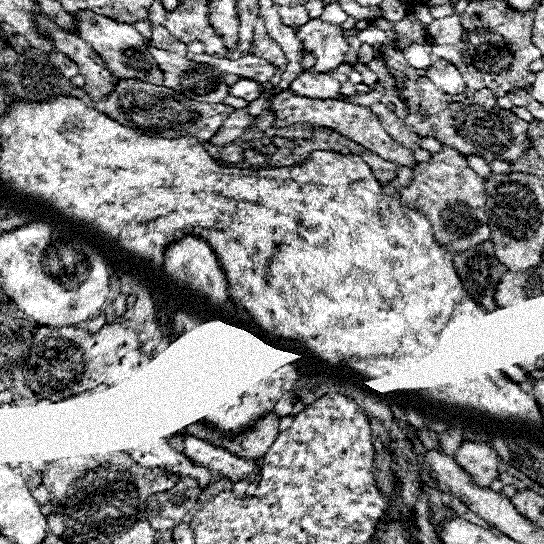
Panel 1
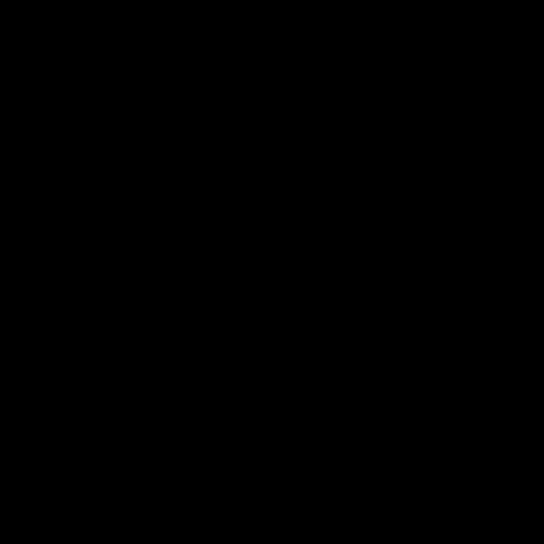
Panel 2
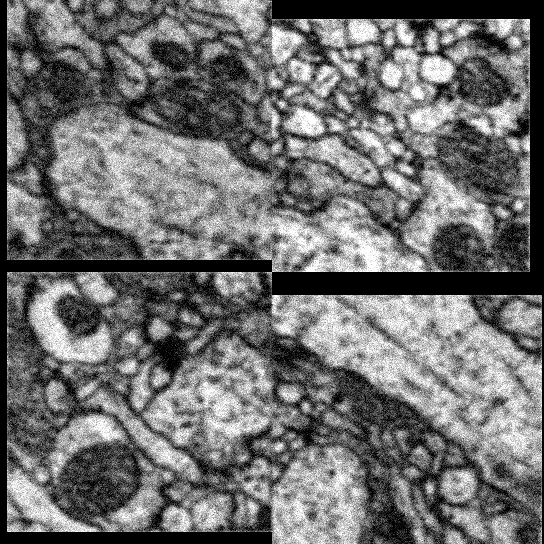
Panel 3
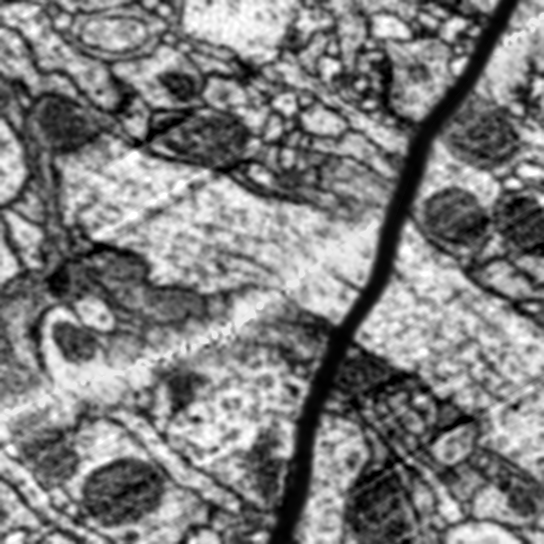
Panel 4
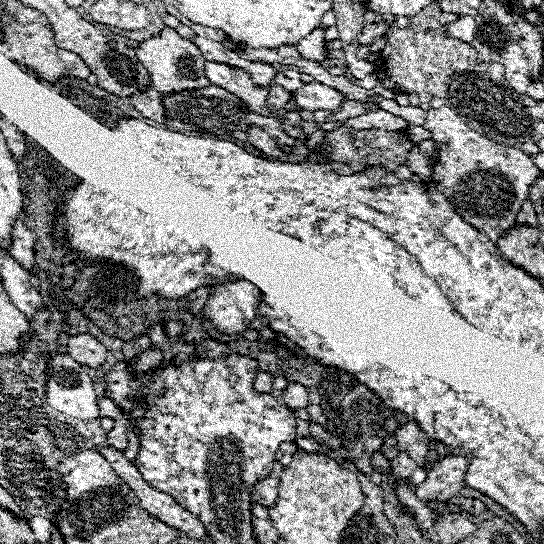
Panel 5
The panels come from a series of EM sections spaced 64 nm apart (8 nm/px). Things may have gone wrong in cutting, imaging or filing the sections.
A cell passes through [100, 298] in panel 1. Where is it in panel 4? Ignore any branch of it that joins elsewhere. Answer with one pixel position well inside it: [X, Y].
[70, 357]

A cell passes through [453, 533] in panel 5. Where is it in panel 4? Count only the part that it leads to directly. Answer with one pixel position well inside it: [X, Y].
[472, 480]

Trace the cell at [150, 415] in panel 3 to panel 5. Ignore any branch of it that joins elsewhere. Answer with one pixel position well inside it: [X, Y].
[205, 435]

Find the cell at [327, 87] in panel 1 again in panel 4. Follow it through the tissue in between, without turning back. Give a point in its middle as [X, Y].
[316, 119]

